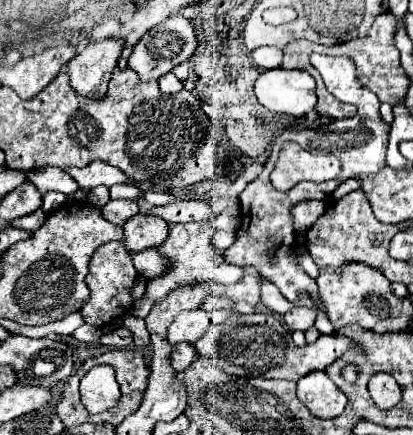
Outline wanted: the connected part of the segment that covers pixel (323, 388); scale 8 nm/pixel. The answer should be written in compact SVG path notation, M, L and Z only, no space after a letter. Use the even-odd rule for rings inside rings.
M309 372L297 382L297 396L317 418L337 418L347 404L347 396L323 372Z

